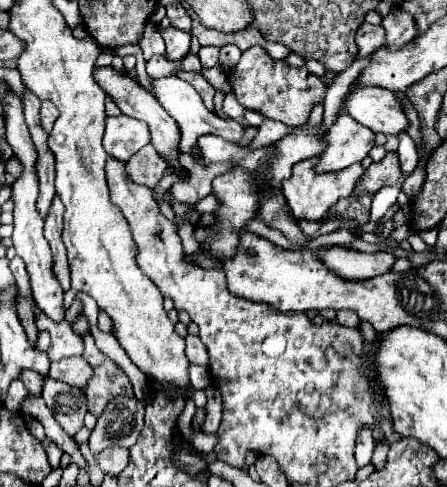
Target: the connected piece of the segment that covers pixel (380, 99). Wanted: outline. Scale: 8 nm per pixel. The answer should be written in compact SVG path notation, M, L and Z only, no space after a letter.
M351 85L351 93L345 97L345 111L375 133L397 137L409 125L401 101L381 87L361 89L361 85Z

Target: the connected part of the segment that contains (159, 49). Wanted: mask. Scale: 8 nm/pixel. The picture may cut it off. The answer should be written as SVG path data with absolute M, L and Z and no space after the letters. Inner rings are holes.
M149 23L145 27L145 33L143 33L143 39L139 41L141 49L143 49L143 55L145 59L151 59L153 55L163 55L165 53L165 43L163 43L163 37L155 31L155 27Z

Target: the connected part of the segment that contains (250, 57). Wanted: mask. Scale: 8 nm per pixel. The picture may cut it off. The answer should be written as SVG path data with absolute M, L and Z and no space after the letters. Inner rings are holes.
M251 47L243 51L239 63L229 71L227 81L237 101L245 109L257 111L289 127L305 125L311 109L325 97L325 85L321 77L311 75L305 67L291 67L285 61L271 59L263 47Z

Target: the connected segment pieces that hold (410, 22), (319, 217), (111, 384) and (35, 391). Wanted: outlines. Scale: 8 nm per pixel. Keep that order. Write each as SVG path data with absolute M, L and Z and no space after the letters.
M401 7L391 9L391 13L381 23L387 31L387 47L389 49L401 49L401 45L407 45L417 35L417 23L415 19L403 11Z
M317 157L297 163L293 167L293 177L289 181L285 181L285 185L283 185L283 195L291 207L291 213L297 219L305 219L305 221L323 221L323 215L329 211L329 207L333 207L339 199L345 199L353 193L357 181L361 179L361 175L365 171L363 165L357 163L347 169L341 169L337 173L315 173L315 169L313 169L317 163L315 159Z
M91 333L83 337L83 343L85 343L83 359L93 367L93 377L85 387L87 407L89 407L89 413L99 417L111 399L119 395L133 397L133 387L125 371L111 359L107 359L103 353L99 353Z
M25 371L25 373L21 373L19 379L23 381L25 389L27 389L31 395L39 395L39 393L41 393L41 389L43 389L43 379L45 379L43 375L33 373L33 371Z

